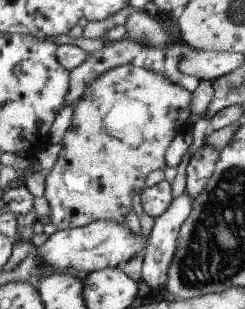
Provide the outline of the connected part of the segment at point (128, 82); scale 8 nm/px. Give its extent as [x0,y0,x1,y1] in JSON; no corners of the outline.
[45,65,194,230]

